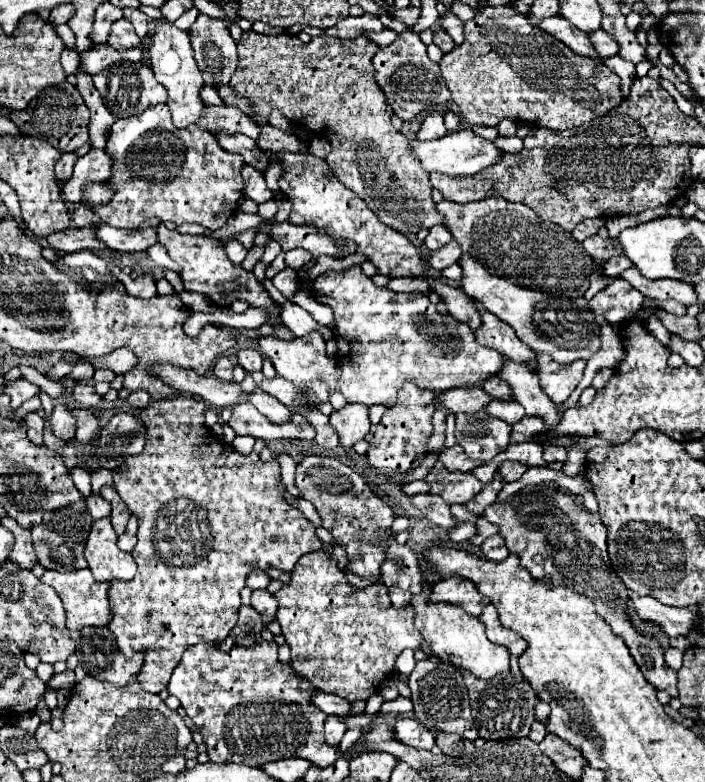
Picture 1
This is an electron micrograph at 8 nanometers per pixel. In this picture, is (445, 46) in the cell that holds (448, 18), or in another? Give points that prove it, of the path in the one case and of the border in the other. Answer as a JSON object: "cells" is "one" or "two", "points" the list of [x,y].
{"cells":"two","points":[[437,26],[443,28],[451,36],[451,39],[453,39],[456,46]]}

